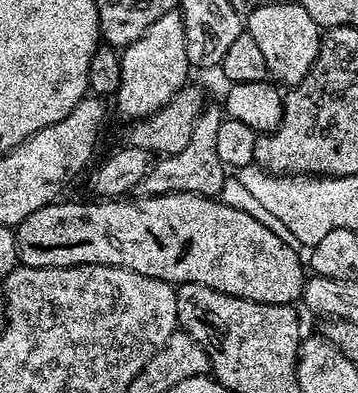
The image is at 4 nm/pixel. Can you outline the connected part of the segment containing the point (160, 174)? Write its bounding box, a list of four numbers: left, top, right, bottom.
[137,105,225,197]

